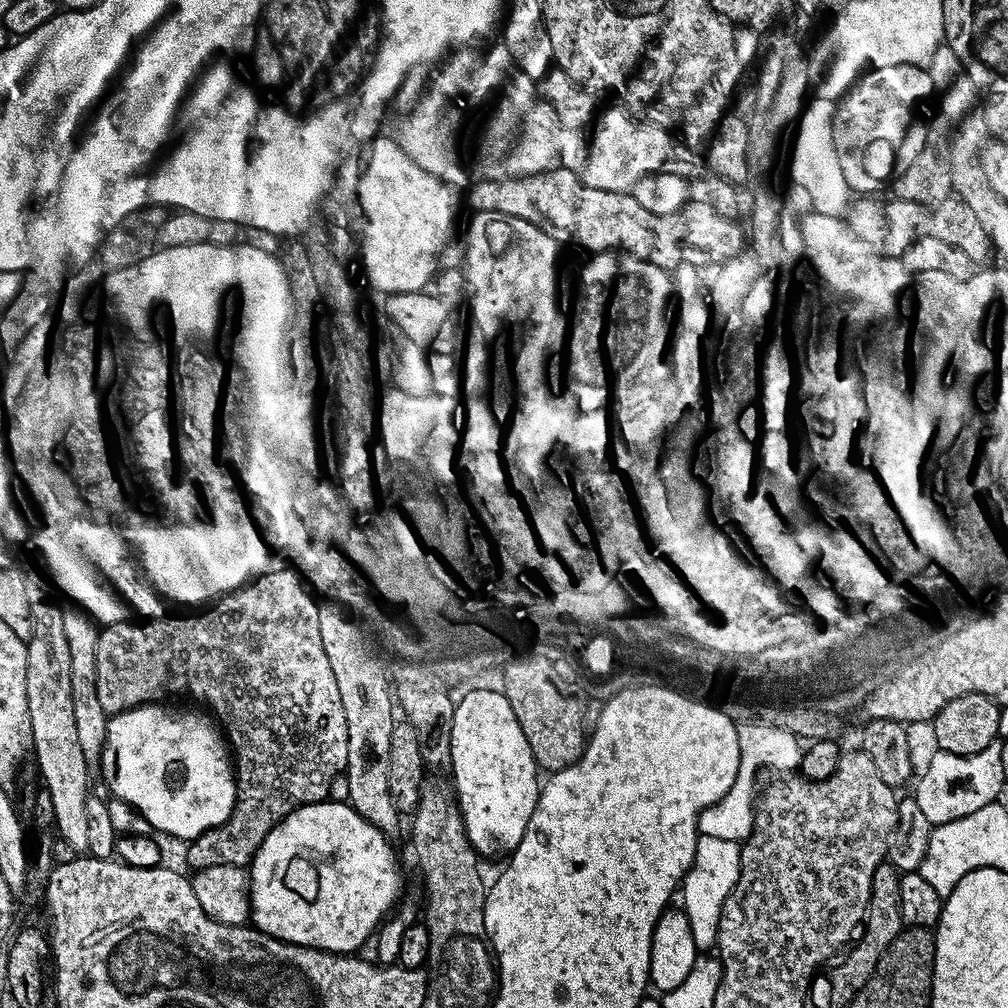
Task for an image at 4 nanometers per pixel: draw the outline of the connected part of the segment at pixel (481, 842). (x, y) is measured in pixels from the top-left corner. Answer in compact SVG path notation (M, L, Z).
M476 688L457 699L447 725L446 756L452 759L458 811L468 841L481 857L511 853L522 842L542 787L541 781L536 781L536 759L514 718L514 710L510 710L503 691L493 688Z

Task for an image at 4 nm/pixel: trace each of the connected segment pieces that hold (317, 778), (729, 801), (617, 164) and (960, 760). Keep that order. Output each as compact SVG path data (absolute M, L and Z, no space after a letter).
M273 567L271 570L260 573L259 576L248 581L247 584L242 585L240 588L237 588L235 592L227 593L215 602L209 603L207 606L201 607L199 610L192 610L189 616L171 616L171 614L165 614L155 618L144 618L139 622L140 624L132 624L131 619L119 620L116 624L106 624L103 625L98 631L97 634L97 644L96 649L94 650L94 690L96 688L96 695L94 695L94 701L96 707L98 707L101 712L105 714L115 714L117 712L125 712L131 708L140 708L144 704L155 704L157 702L167 701L167 696L193 696L200 704L205 704L209 708L207 711L211 713L214 717L215 723L219 725L222 729L223 735L226 737L227 747L230 749L231 759L234 761L234 775L236 778L236 797L234 798L234 804L232 806L232 812L229 813L224 824L221 824L219 828L211 828L206 830L200 836L197 836L195 840L191 841L187 845L188 848L188 864L192 867L192 870L199 870L201 868L209 868L210 866L234 866L235 868L244 868L245 866L251 865L252 857L257 849L260 848L260 841L263 840L264 835L269 832L270 829L276 824L279 824L285 816L289 816L296 808L301 808L304 804L319 804L329 795L328 792L328 779L336 772L336 767L341 767L342 761L344 760L344 755L346 754L346 726L344 725L344 716L340 713L340 701L336 698L336 690L332 683L332 671L327 662L327 656L323 652L320 642L317 637L314 635L314 596L310 591L309 585L306 583L305 577L299 576L292 568L276 568Z
M746 724L737 727L736 733L740 747L740 765L738 774L734 778L734 786L730 786L728 793L717 804L712 804L700 812L696 830L702 836L743 842L748 839L752 829L752 813L754 811L752 779L755 778L756 772L762 771L763 768L773 768L776 774L788 774L799 769L802 744L794 734L786 734L786 730L778 730L774 726Z
M496 42L493 48L485 52L475 52L474 49L472 46L457 47L443 61L444 69L437 76L435 73L436 90L432 94L432 112L436 116L409 115L409 120L398 135L399 143L410 156L427 172L439 176L441 180L453 186L468 186L478 180L509 180L549 172L555 168L575 169L580 166L576 164L584 164L588 160L587 175L599 188L632 192L644 179L645 183L657 174L673 172L679 176L695 178L706 168L705 157L695 147L681 142L669 129L634 118L633 113L620 106L599 113L594 124L596 133L592 136L592 149L588 152L588 144L583 136L585 133L568 128L560 121L558 114L540 95L537 81L517 66L516 59L503 43Z
M995 740L984 750L970 755L933 751L920 778L918 776L915 781L916 788L912 790L912 795L929 824L945 824L997 801L997 795L1006 782L1003 778L1001 746L1001 741Z

